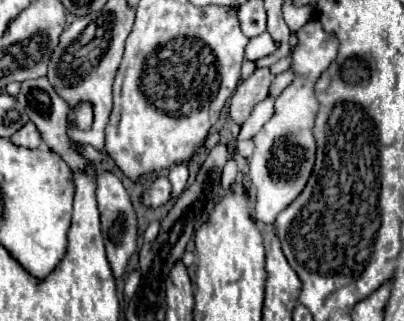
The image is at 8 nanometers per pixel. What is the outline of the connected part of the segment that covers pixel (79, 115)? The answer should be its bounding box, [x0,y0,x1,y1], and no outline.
[68,104,92,128]

